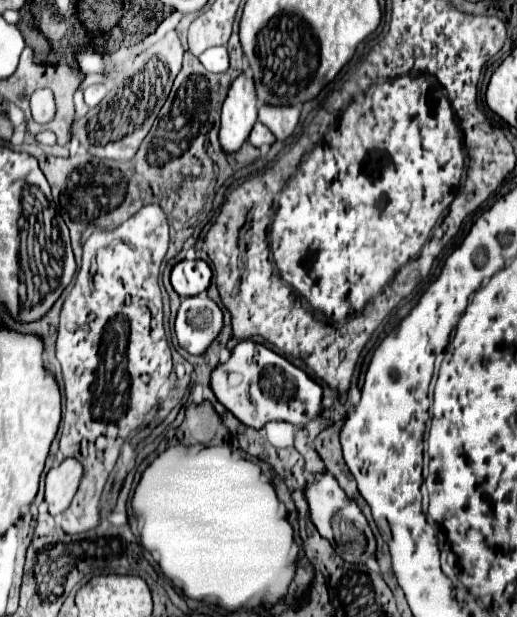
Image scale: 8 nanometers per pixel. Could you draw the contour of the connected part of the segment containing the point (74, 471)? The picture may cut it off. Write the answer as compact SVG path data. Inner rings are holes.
M68 457L60 465L52 467L46 475L46 503L50 515L62 513L74 499L84 467L78 459Z

